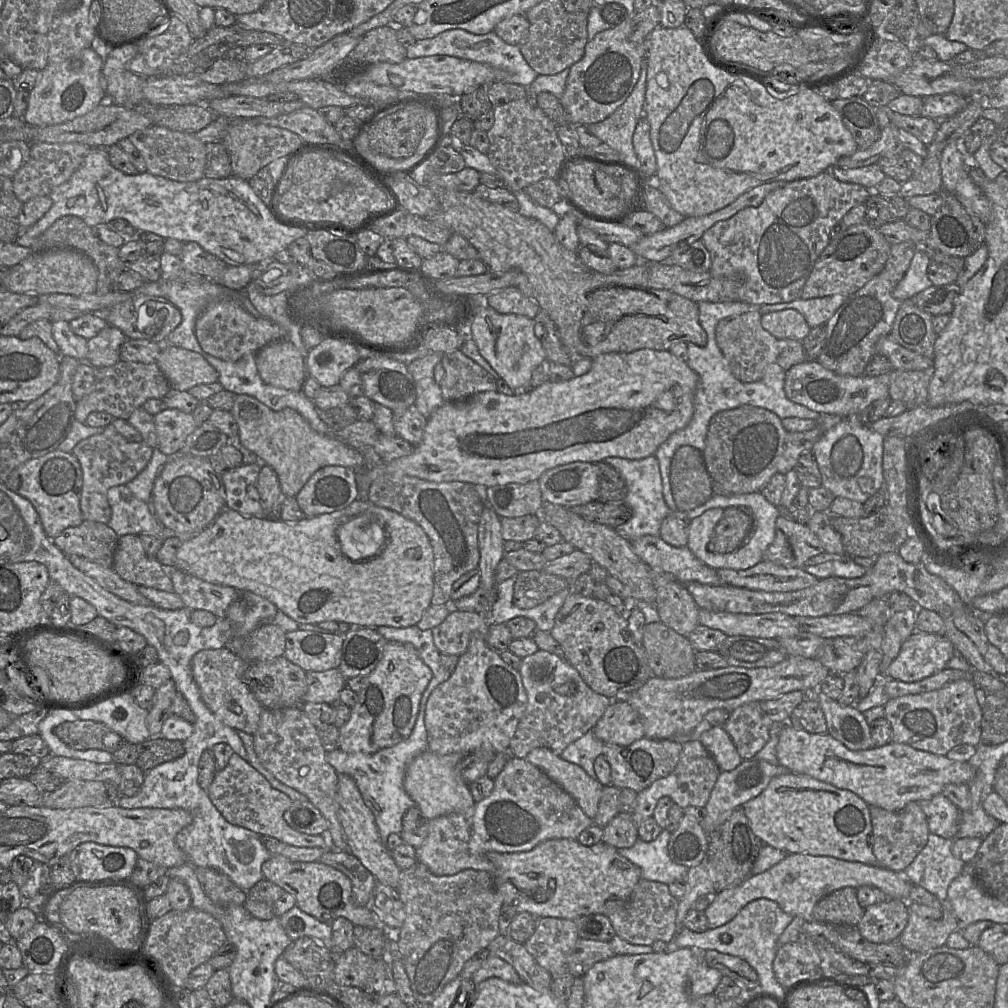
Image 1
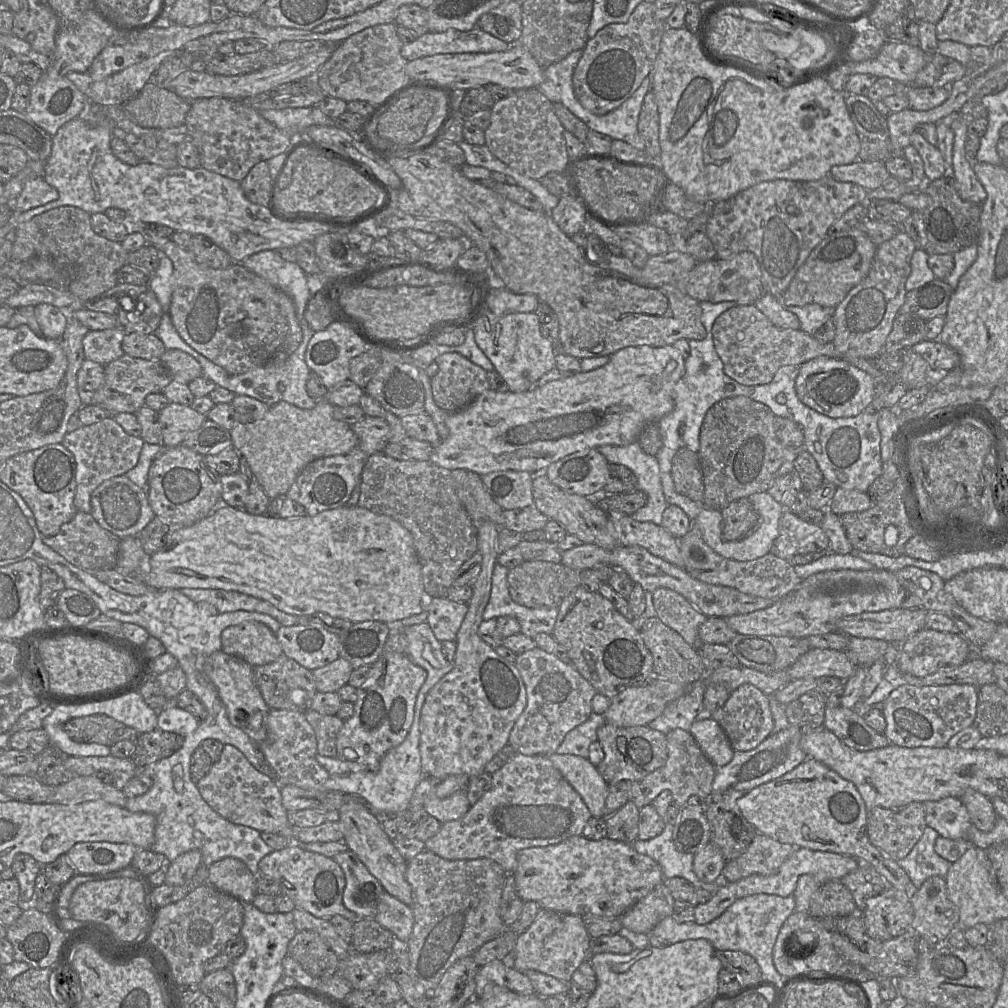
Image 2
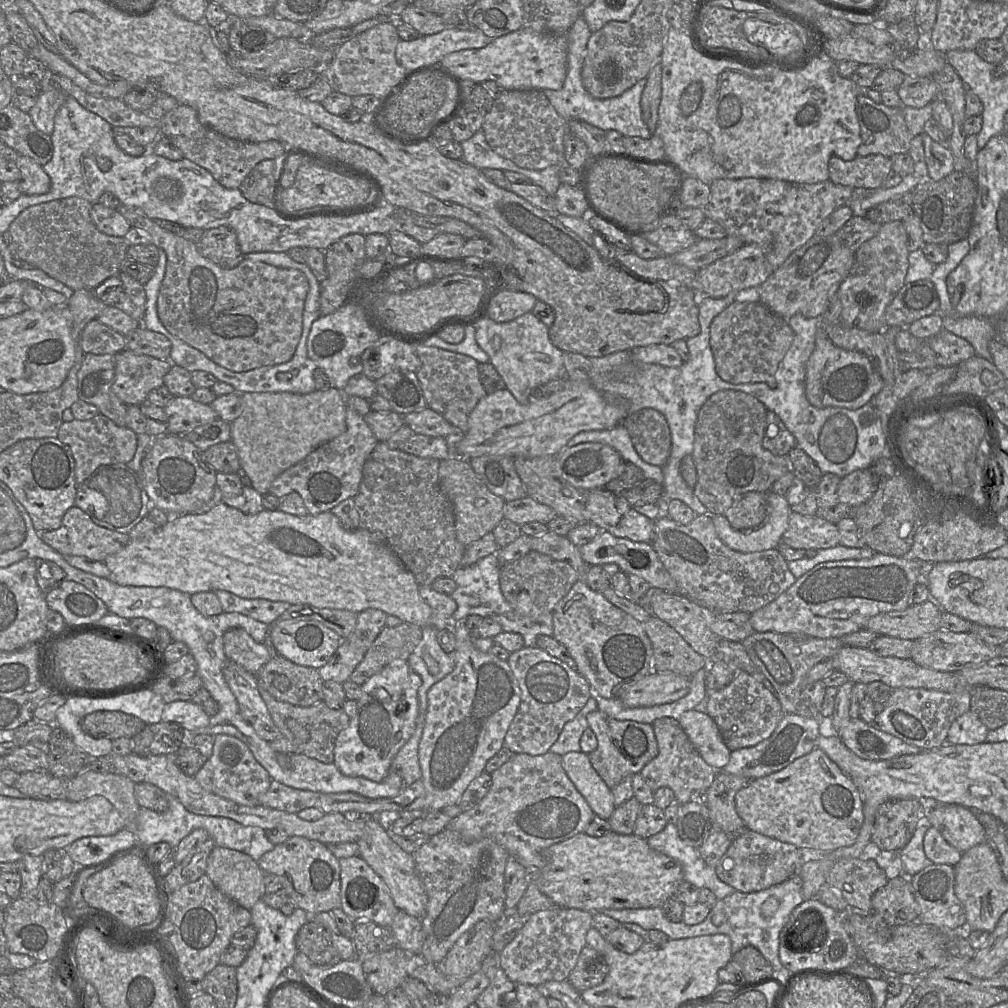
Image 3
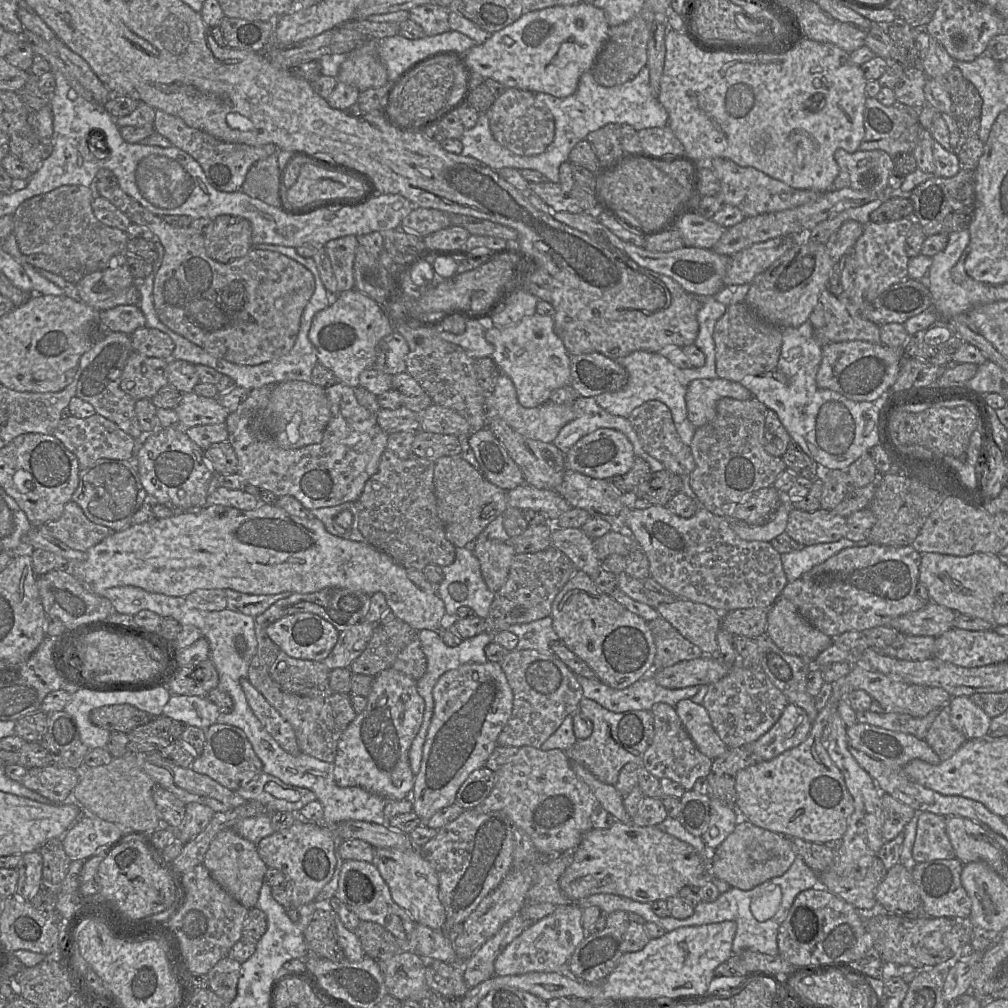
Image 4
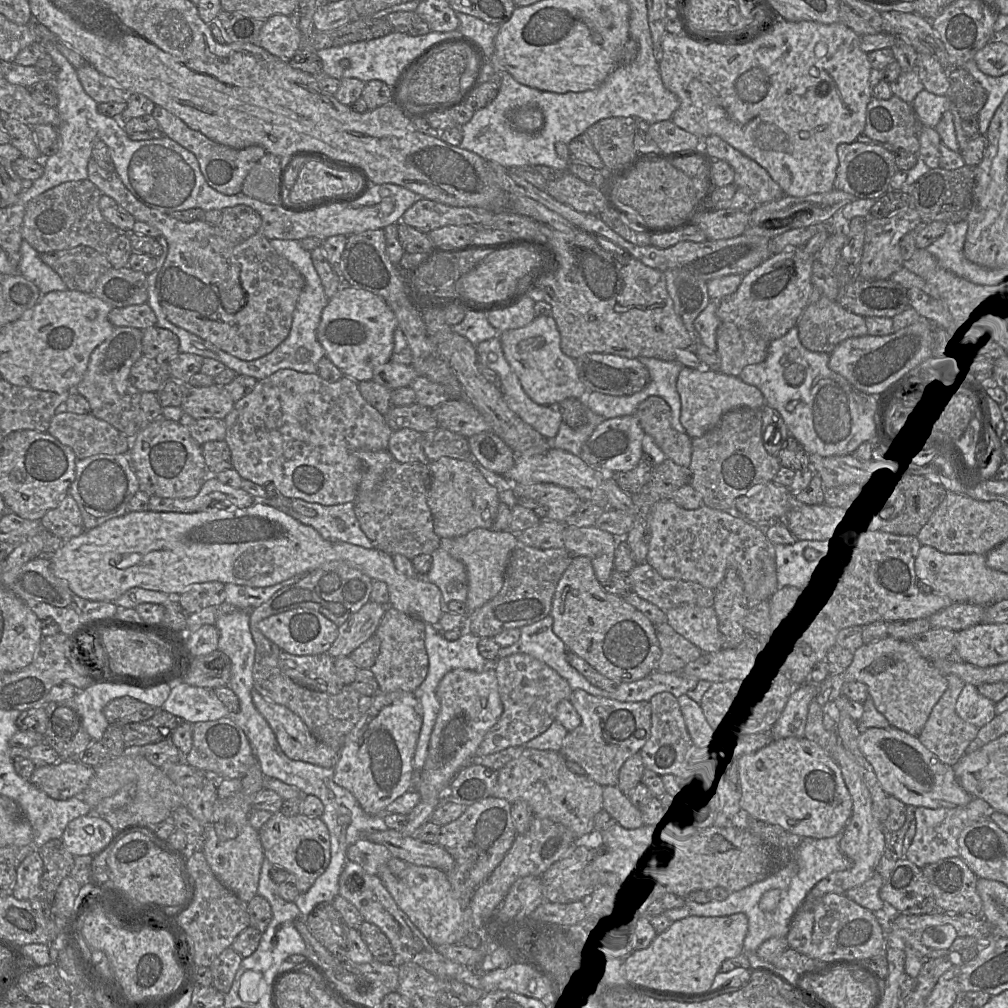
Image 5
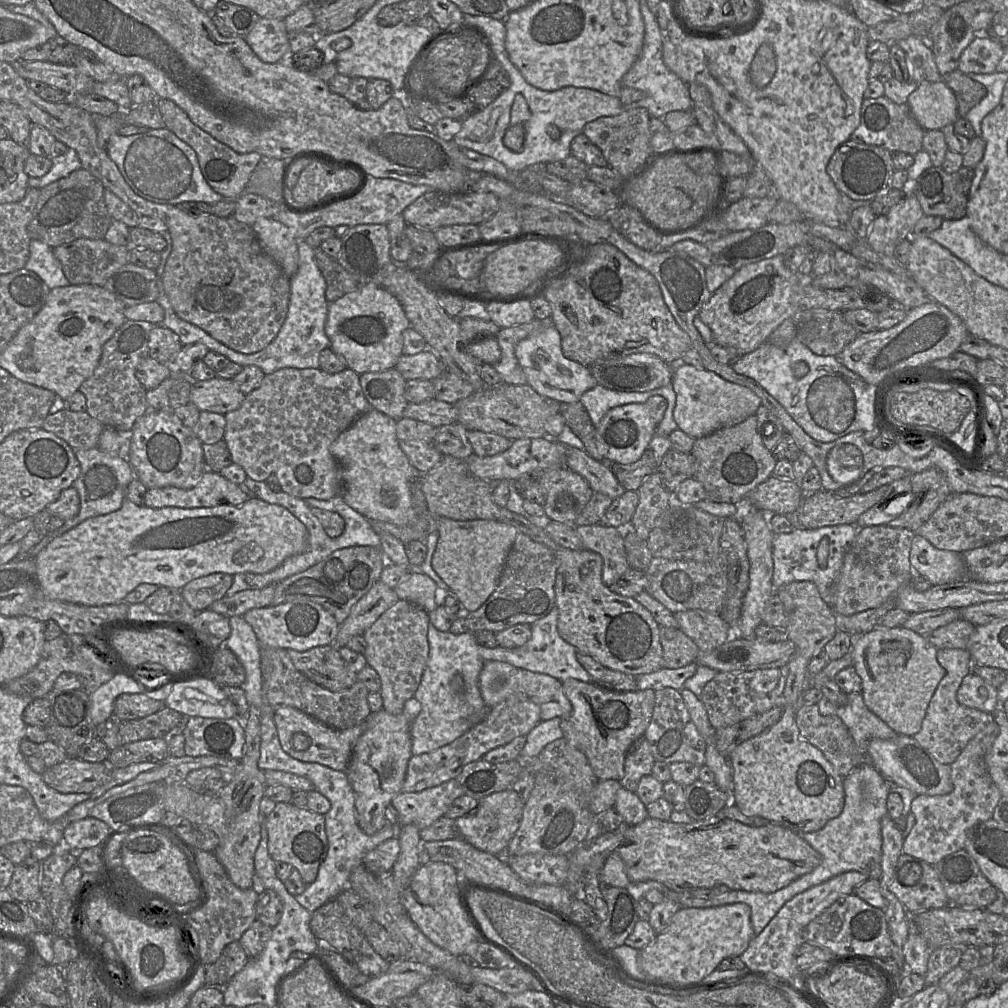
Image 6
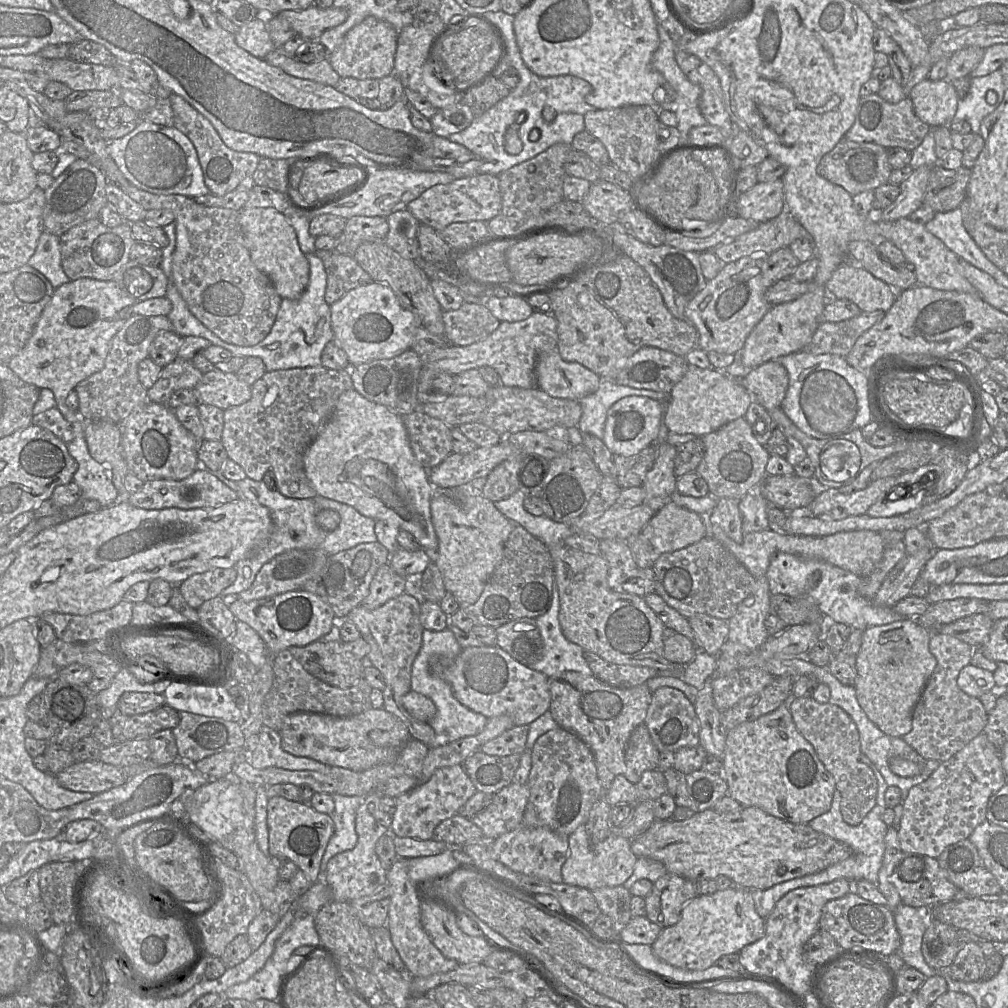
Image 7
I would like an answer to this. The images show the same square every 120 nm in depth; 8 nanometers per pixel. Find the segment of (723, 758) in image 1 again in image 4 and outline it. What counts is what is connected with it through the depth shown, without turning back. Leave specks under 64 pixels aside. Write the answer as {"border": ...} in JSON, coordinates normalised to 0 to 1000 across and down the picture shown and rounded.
{"border":[[[679,693],[672,697],[670,703],[679,723],[696,748],[705,754],[718,748],[722,741],[707,722],[697,699]]]}

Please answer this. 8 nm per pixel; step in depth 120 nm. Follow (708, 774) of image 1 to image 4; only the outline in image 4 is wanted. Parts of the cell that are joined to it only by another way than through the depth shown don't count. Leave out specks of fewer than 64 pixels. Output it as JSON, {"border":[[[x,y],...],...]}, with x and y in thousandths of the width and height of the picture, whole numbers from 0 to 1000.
{"border":[[[652,697],[647,703],[649,732],[637,752],[637,760],[653,773],[663,772],[681,785],[688,783],[691,773],[701,772],[706,754],[696,748],[679,723],[671,703],[661,697]]]}

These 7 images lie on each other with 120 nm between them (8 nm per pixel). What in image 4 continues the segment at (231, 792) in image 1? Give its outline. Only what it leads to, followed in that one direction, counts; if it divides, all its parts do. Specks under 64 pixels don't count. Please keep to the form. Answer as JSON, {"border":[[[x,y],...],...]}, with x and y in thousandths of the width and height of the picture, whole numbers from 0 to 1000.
{"border":[[[213,717],[201,724],[203,737],[200,747],[188,760],[191,765],[208,771],[230,785],[234,785],[261,766],[260,756],[239,723],[226,718]]]}

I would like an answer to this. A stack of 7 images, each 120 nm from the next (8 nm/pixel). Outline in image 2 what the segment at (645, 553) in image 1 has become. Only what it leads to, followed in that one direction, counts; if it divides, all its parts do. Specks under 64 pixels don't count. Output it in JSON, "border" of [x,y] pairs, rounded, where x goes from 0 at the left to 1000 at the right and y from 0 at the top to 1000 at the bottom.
{"border":[[[616,508],[602,510],[615,541],[638,543],[647,551],[679,564],[673,537],[657,521],[635,518]]]}

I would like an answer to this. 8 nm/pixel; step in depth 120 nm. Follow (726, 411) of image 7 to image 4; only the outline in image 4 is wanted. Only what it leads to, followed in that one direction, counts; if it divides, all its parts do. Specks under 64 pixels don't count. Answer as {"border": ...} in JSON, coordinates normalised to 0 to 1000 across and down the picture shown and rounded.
{"border":[[[714,374],[688,377],[680,393],[683,416],[690,425],[701,421],[710,412],[711,399],[719,394],[742,397],[747,392],[734,379]]]}

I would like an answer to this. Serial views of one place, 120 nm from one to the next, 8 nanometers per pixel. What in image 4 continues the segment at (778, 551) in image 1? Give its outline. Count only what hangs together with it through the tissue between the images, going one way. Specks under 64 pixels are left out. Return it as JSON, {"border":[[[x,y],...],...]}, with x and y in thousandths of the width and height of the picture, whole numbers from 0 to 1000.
{"border":[[[784,503],[779,528],[797,542],[829,538],[839,531],[839,514],[815,504],[801,508]]]}

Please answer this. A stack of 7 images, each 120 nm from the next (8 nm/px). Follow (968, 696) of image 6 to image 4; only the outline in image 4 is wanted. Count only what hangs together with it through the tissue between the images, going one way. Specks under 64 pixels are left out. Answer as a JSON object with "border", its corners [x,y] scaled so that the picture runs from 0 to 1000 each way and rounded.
{"border":[[[962,691],[943,692],[940,703],[943,718],[959,735],[973,733],[981,728],[983,712]]]}

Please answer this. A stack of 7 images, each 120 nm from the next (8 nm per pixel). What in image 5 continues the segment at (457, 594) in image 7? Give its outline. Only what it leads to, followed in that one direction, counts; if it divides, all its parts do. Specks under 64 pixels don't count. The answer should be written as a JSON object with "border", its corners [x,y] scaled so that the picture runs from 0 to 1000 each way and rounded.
{"border":[[[472,524],[459,532],[449,534],[446,551],[458,558],[464,573],[464,587],[461,599],[466,608],[489,594],[500,579],[501,567],[507,550],[515,541],[513,530],[506,526],[491,527]]]}

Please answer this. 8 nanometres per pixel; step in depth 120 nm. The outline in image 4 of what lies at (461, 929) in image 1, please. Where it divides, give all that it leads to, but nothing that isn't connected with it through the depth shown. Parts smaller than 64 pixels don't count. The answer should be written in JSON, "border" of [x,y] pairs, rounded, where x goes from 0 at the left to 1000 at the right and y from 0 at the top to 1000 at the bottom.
{"border":[[[464,803],[436,821],[430,831],[413,842],[433,864],[435,888],[442,908],[440,925],[444,929],[448,931],[453,926],[476,895],[508,862],[510,840],[510,818],[502,807],[475,807]]]}

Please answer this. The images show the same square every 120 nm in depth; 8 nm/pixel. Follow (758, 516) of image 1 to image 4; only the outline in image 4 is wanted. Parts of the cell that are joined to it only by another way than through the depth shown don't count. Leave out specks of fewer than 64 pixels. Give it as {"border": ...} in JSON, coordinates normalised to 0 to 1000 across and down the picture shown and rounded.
{"border":[[[782,496],[776,498],[767,513],[752,522],[744,522],[738,518],[725,517],[724,520],[729,529],[740,537],[765,538],[768,534],[779,528],[784,502]]]}

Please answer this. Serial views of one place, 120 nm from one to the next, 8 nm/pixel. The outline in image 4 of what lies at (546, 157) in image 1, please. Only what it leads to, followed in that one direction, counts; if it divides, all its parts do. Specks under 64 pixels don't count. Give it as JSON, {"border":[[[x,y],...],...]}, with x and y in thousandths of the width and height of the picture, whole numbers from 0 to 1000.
{"border":[[[502,87],[481,111],[490,138],[515,155],[532,155],[539,152],[551,135],[550,117],[543,105],[530,92],[512,87]]]}

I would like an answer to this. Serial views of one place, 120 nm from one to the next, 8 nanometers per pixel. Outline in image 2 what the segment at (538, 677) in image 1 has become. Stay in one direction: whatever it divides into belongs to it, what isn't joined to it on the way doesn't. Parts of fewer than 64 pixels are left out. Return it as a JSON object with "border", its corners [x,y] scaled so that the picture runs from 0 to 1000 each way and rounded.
{"border":[[[530,643],[513,650],[511,660],[521,680],[522,700],[506,726],[504,739],[506,739],[512,747],[522,750],[545,750],[550,748],[562,728],[579,717],[585,711],[588,706],[587,693],[592,686],[566,658],[560,658],[551,650],[537,643]]]}

